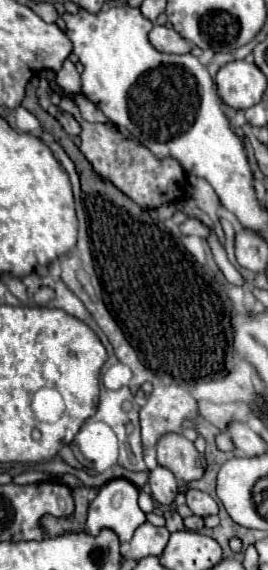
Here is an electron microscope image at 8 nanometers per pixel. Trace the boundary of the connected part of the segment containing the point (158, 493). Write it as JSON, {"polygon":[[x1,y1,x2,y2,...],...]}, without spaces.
{"polygon":[[156,466,150,472,150,488,152,488,152,498,164,506,172,504,178,494,178,482,174,474,162,466]]}

